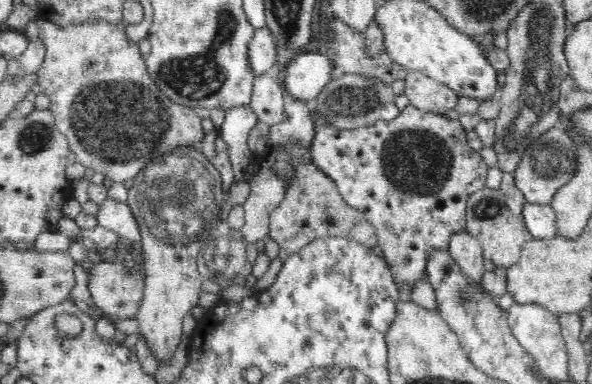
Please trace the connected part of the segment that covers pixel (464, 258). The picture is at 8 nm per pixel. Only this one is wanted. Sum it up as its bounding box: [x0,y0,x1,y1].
[447,230,485,282]

